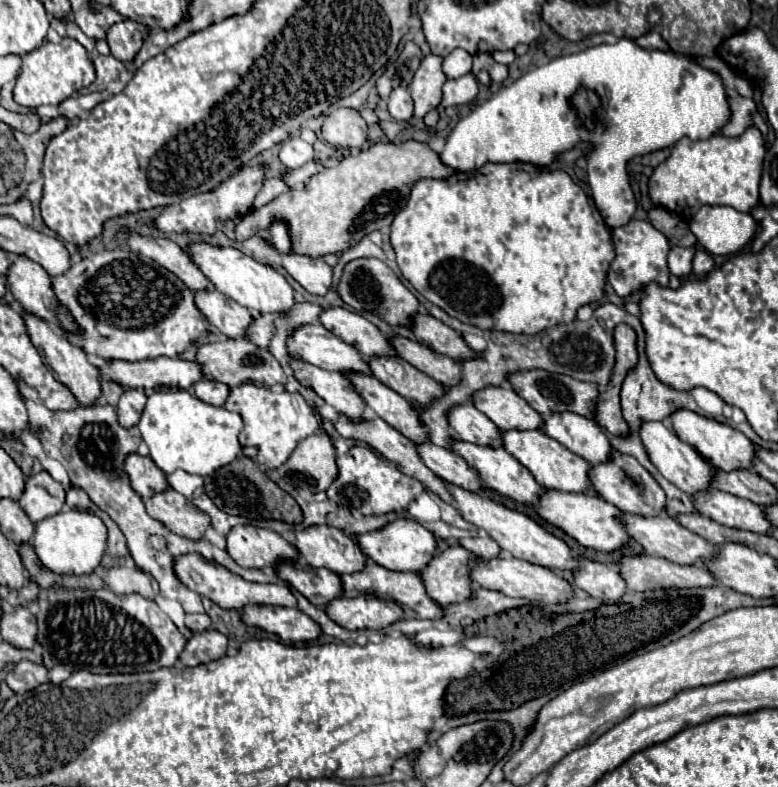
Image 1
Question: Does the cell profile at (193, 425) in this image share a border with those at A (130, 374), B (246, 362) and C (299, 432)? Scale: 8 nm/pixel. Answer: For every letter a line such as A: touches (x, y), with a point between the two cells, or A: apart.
A: touches (171, 389)
B: apart
C: touches (241, 420)

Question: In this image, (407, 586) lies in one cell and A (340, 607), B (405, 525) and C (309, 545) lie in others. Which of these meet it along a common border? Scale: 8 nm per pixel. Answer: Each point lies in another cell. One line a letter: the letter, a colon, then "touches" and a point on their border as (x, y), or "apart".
A: touches (380, 597)
B: touches (391, 570)
C: touches (355, 571)

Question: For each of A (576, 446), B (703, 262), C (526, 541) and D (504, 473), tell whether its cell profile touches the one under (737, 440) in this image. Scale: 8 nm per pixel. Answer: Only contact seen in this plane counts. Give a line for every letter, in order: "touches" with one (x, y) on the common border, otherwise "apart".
A: apart
B: apart
C: apart
D: apart

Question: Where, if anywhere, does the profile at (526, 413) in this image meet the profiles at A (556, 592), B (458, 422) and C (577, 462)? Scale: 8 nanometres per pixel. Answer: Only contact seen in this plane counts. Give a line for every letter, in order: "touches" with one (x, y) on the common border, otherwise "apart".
A: apart
B: touches (485, 416)
C: touches (521, 429)

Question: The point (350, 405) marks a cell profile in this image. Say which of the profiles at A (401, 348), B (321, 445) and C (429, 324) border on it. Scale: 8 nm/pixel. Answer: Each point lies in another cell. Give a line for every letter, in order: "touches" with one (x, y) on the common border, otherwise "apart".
A: apart
B: apart
C: apart

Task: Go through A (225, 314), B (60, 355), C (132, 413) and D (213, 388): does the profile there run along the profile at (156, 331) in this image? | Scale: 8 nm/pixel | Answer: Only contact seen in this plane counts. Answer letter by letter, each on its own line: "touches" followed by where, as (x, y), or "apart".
A: touches (199, 310)
B: touches (71, 342)
C: apart
D: apart

